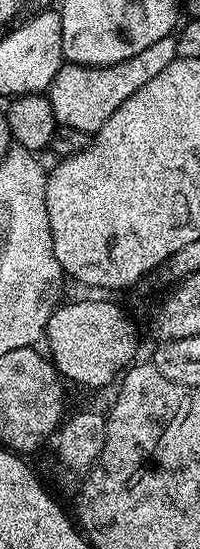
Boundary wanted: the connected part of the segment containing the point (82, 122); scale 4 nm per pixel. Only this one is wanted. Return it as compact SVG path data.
M169 37L149 44L149 48L137 52L137 56L129 56L129 60L121 60L112 66L60 66L45 94L51 102L56 123L77 128L88 136L94 135L105 120L109 120L109 116L113 116L113 112L117 112L133 92L137 92L137 88L149 84L149 80L153 80L157 72L169 68L176 57L175 38Z

